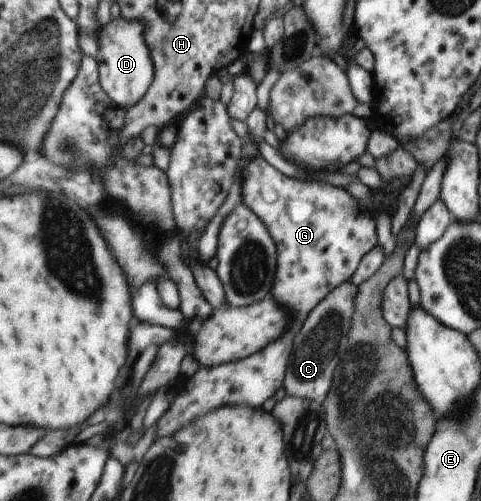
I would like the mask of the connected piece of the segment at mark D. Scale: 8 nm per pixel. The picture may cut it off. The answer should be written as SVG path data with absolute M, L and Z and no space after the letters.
M122 16L111 18L99 30L99 51L95 59L99 64L101 84L112 100L126 110L146 95L155 79L155 63L146 42L146 30L141 20L128 20Z

